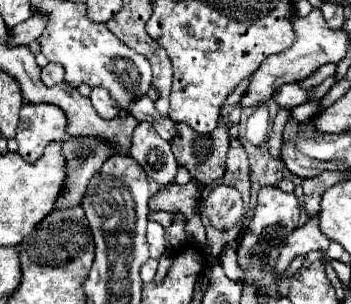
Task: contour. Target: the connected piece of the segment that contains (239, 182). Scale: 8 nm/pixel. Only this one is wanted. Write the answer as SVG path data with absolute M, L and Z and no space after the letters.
M231 141L231 149L227 153L227 171L219 183L233 185L241 193L244 205L249 205L251 189L249 161L247 161L245 149L241 147L241 141Z

